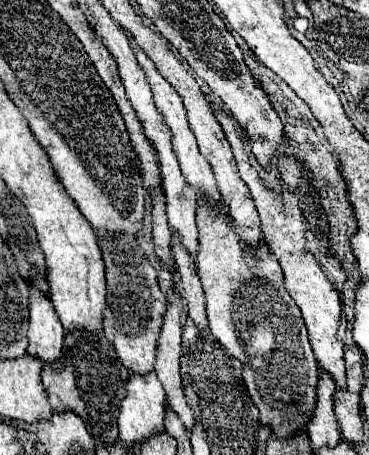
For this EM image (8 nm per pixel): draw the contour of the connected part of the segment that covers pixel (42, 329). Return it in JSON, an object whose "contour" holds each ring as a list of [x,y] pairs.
{"contour":[[[31,288],[29,296],[29,348],[27,352],[37,356],[41,362],[59,360],[65,330],[51,300],[37,288]]]}

